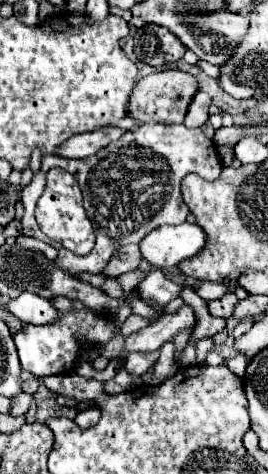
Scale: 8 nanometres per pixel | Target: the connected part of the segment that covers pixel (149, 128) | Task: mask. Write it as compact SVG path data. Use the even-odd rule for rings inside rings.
M143 122L137 130L125 132L119 140L111 142L107 148L83 160L67 160L43 154L39 172L33 176L31 184L25 186L21 192L21 202L25 204L25 216L21 218L23 234L55 246L59 250L57 266L67 270L69 274L73 276L77 276L79 272L99 274L119 246L129 242L139 242L145 234L149 234L149 230L155 230L157 226L185 222L189 208L181 198L179 184L187 174L195 172L201 178L213 182L219 178L221 168L223 166L217 160L215 144L211 138L207 138L201 132L201 128L187 128L183 124L161 124L161 122ZM53 166L67 166L67 172L71 172L81 186L85 198L85 210L97 238L95 248L85 256L69 252L59 242L47 238L37 226L35 204L43 194L45 174Z

